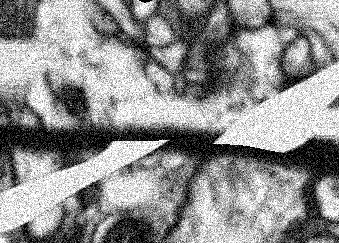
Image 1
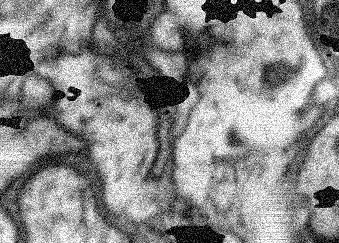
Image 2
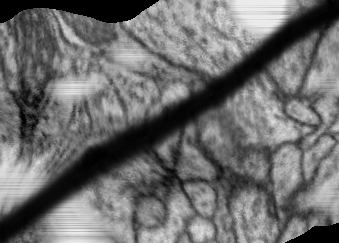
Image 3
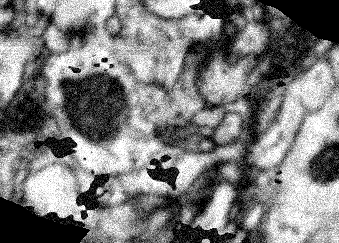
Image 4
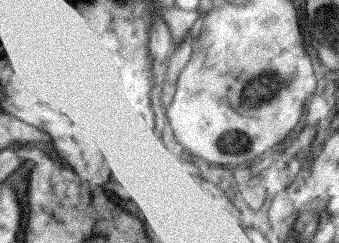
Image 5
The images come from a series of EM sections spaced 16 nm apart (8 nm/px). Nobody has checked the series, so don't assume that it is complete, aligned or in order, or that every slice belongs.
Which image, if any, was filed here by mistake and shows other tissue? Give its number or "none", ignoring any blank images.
4

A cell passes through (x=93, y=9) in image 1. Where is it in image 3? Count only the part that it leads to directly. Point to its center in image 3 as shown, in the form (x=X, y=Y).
(x=150, y=210)

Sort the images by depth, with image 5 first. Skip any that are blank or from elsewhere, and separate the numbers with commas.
5, 2, 1, 3

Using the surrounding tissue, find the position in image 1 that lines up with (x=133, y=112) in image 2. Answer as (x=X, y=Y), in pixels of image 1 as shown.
(x=222, y=101)

